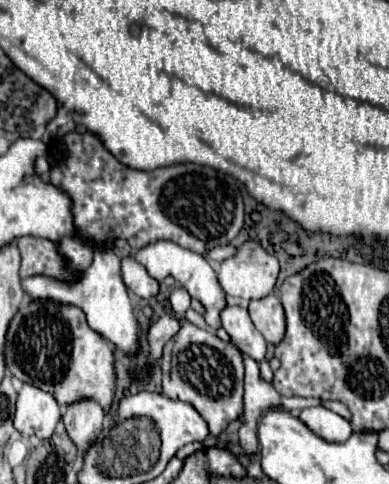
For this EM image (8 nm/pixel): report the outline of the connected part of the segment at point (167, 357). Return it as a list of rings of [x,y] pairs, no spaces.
[[[184,322],[180,332],[166,342],[160,358],[160,368],[164,394],[172,400],[184,400],[200,412],[210,428],[210,436],[202,444],[206,448],[214,446],[220,432],[242,410],[244,366],[240,352],[230,342],[222,342],[216,332],[200,330],[194,324]]]

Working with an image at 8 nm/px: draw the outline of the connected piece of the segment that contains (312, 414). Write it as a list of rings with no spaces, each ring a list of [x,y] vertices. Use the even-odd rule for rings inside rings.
[[[314,406],[314,408],[302,410],[300,420],[314,434],[320,434],[320,438],[324,438],[328,442],[346,442],[352,436],[350,424],[342,416],[334,414],[332,410],[324,408],[324,406]]]

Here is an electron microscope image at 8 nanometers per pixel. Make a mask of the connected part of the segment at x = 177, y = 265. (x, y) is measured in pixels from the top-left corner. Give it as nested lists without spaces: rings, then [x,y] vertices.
[[[160,240],[160,242],[152,242],[144,248],[140,248],[136,254],[134,254],[136,262],[140,262],[148,274],[156,280],[164,280],[166,276],[172,276],[182,288],[188,290],[188,294],[192,298],[198,298],[202,304],[206,304],[210,310],[208,314],[204,316],[206,318],[206,324],[214,330],[220,328],[220,310],[226,306],[226,298],[224,298],[224,292],[216,280],[216,274],[212,270],[212,266],[208,264],[208,260],[202,256],[202,254],[196,254],[196,252],[190,252],[174,242],[168,242],[168,240]]]

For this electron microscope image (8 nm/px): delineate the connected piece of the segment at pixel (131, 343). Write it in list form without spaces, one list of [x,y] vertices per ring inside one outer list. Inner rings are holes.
[[[98,248],[92,266],[84,270],[76,284],[66,284],[48,276],[32,276],[22,280],[22,290],[32,300],[52,300],[66,306],[78,306],[86,314],[90,328],[112,342],[116,350],[124,352],[126,356],[136,356],[140,352],[140,324],[134,314],[128,286],[120,276],[120,258],[112,250]]]

